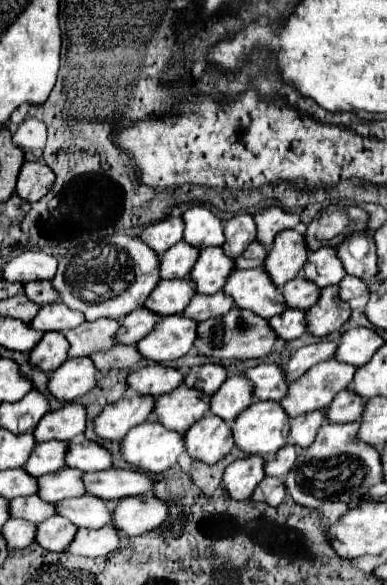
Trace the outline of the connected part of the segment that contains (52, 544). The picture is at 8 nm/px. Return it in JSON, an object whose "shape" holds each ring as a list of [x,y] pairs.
{"shape":[[[50,517],[48,521],[38,525],[36,531],[36,543],[42,545],[48,551],[68,551],[70,543],[76,537],[78,527],[72,525],[68,519],[64,517]]]}

